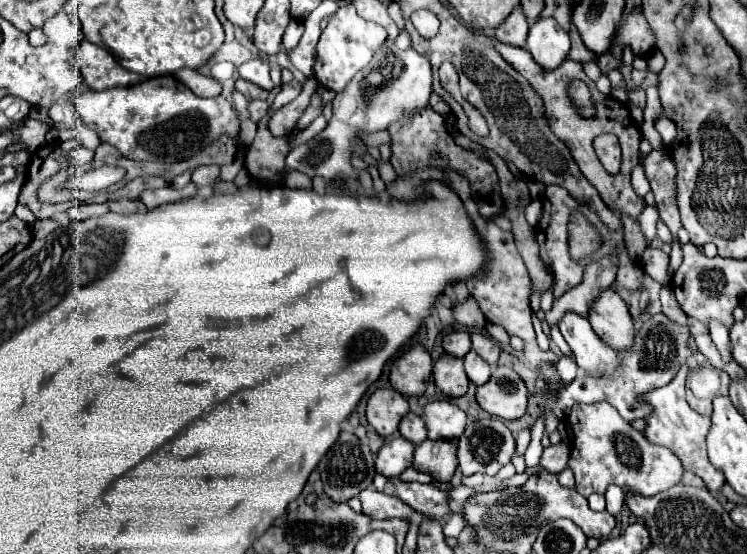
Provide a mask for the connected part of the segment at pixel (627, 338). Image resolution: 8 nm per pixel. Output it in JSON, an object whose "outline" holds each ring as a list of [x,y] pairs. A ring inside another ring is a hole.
{"outline":[[[612,290],[602,292],[596,304],[592,304],[588,322],[592,324],[600,340],[616,352],[624,352],[634,344],[636,328],[628,312],[628,306]]]}

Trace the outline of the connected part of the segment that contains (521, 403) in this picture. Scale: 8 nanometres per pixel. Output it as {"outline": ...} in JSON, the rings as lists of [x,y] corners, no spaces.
{"outline":[[[496,366],[490,380],[476,390],[482,410],[502,420],[518,420],[526,414],[528,390],[524,380],[508,366]]]}

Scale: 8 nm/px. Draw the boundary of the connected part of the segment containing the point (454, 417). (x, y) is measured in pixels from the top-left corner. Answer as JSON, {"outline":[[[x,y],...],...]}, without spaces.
{"outline":[[[448,400],[428,402],[422,418],[432,440],[458,440],[466,426],[466,414]]]}

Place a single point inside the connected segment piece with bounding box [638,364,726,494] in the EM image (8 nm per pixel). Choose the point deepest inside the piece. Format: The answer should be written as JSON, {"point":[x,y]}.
{"point":[673,424]}

